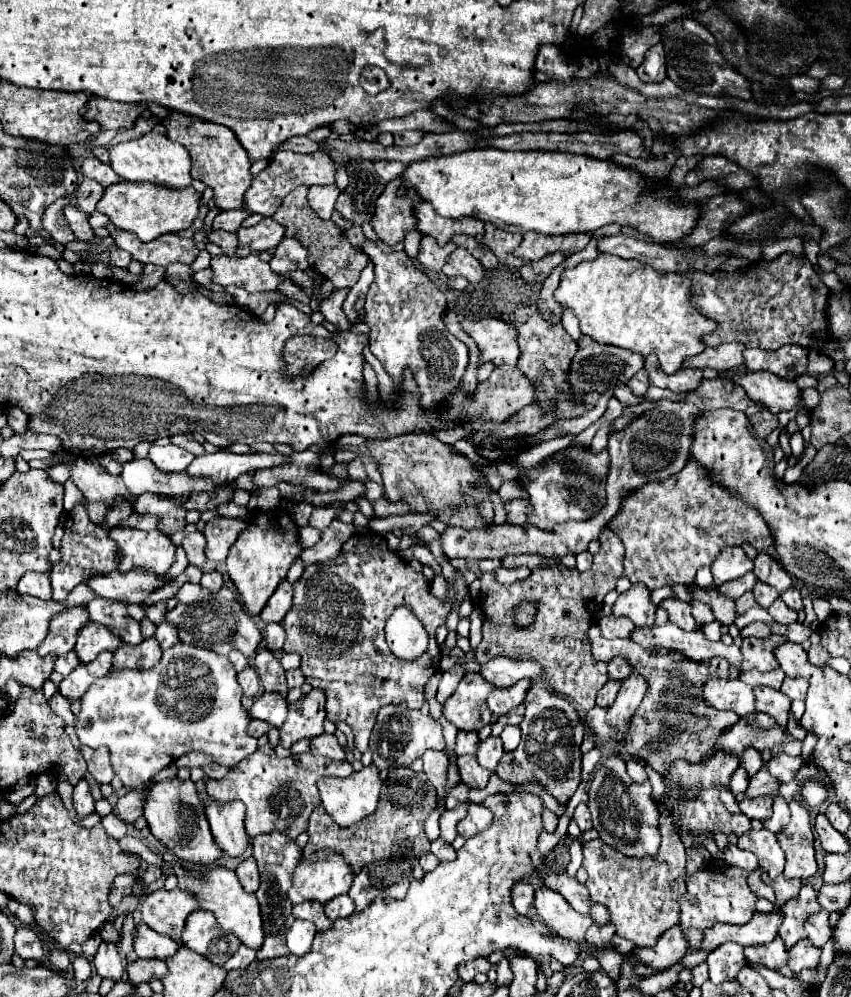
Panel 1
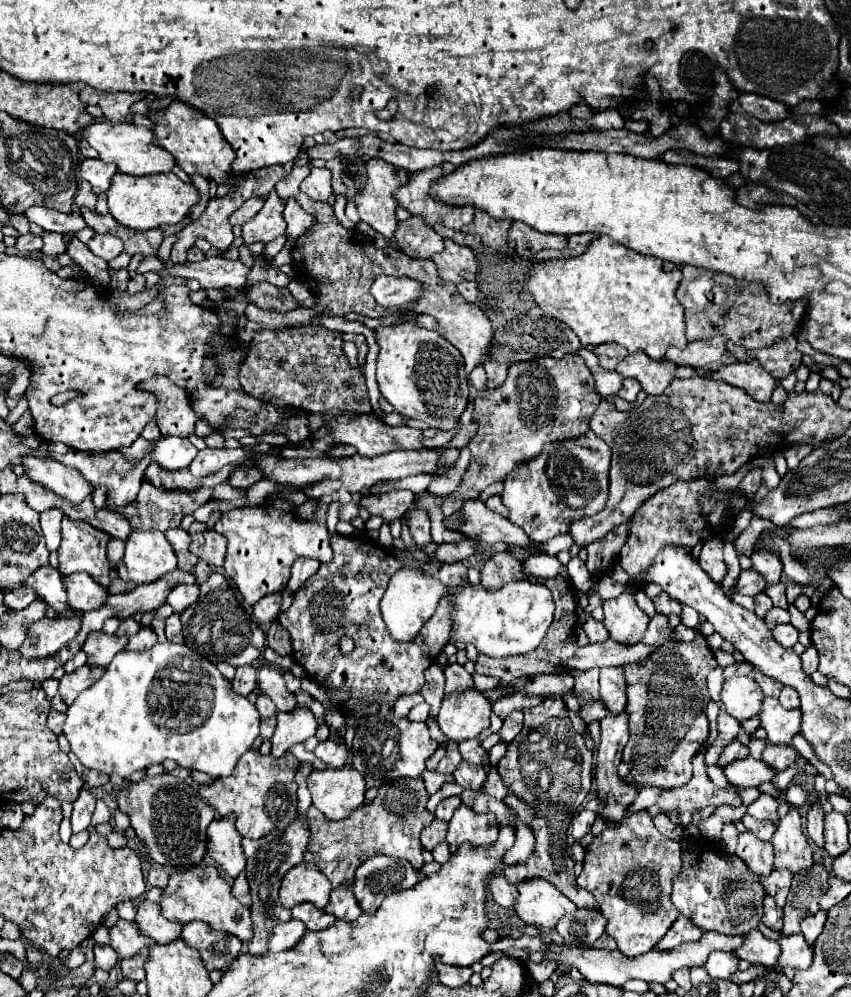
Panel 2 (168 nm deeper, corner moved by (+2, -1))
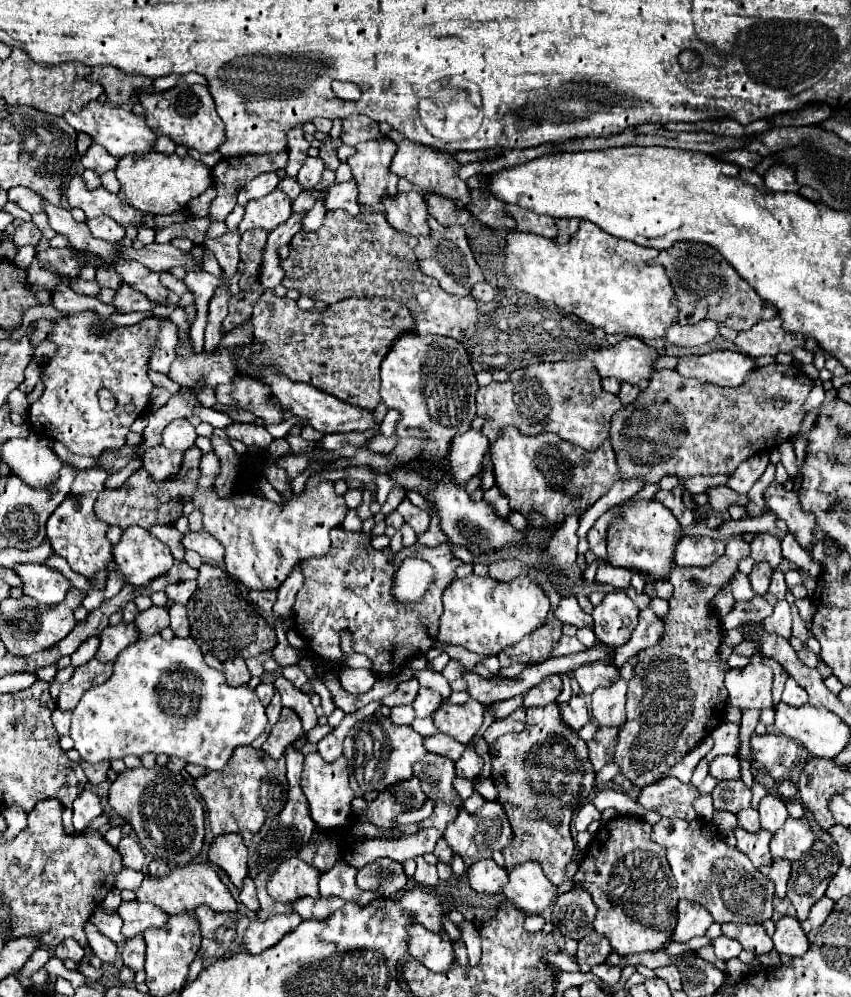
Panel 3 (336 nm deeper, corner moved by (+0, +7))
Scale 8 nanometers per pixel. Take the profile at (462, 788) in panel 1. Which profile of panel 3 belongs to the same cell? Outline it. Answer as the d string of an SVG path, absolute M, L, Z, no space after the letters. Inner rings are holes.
M438 802L436 808L434 808L434 812L432 812L432 816L420 822L420 828L430 828L430 826L434 826L434 828L438 828L438 830L444 832L446 824L452 822L452 820L456 818L456 814L458 814L458 808L456 808L454 804Z

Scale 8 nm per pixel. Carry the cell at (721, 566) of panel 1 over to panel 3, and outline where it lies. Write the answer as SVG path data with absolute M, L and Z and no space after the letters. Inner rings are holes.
M695 525L682 527L680 542L676 546L676 564L678 566L698 566L708 568L724 554L724 542L714 538L699 538Z

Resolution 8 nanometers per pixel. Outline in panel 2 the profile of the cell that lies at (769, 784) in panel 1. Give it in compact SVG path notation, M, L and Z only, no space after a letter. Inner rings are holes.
M702 748L692 758L692 766L694 766L692 780L686 786L662 790L660 798L656 800L660 814L668 814L672 810L678 812L676 820L678 820L678 826L682 828L692 826L692 814L696 810L702 810L706 806L720 806L720 804L730 804L730 806L742 804L736 786L716 788L712 780L704 774L704 752L706 748Z

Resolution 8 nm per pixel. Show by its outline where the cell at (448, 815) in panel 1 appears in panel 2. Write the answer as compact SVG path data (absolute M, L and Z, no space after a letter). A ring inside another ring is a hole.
M432 820L432 824L422 830L422 836L420 836L422 848L424 848L424 850L432 850L436 844L444 842L444 838L446 838L444 832L446 832L446 822L442 822L442 820Z

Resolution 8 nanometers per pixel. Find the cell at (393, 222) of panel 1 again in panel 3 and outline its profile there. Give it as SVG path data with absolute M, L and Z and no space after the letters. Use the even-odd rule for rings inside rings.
M362 142L356 146L356 154L348 158L354 180L358 184L358 204L376 208L382 204L388 190L390 164L396 154L396 142Z

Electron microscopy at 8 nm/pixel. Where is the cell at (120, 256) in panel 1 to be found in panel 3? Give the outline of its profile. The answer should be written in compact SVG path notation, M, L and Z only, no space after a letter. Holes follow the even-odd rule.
M100 216L100 218L94 218L94 220L88 220L86 222L92 236L100 238L100 240L106 240L106 242L118 242L124 238L124 226L120 226L118 222L114 222L112 218L108 216Z

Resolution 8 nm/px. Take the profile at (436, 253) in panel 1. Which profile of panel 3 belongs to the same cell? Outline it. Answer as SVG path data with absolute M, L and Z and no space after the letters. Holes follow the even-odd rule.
M412 190L408 194L396 194L396 198L384 198L384 208L394 230L416 238L428 238L428 206L418 192Z

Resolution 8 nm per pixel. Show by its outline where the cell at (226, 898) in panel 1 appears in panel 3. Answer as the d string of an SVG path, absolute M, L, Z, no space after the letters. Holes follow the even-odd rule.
M210 864L178 866L172 872L168 872L166 876L160 876L160 878L146 876L142 880L142 886L136 890L136 900L150 902L150 904L158 906L160 910L164 910L166 914L192 912L200 904L206 904L216 912L236 912L238 910L238 904L236 904L234 896L230 894L230 890L224 886L218 872Z

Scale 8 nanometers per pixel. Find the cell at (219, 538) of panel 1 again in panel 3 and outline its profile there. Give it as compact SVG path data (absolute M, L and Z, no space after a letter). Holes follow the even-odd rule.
M206 530L200 532L188 532L182 538L182 544L186 550L194 550L202 556L204 562L210 564L222 564L224 558L224 546L220 546L220 542L216 542L216 538L212 538Z

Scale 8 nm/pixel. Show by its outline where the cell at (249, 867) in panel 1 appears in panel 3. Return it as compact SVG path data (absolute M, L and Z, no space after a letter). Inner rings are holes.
M248 876L248 878L244 878L242 890L240 890L240 902L242 902L248 910L252 910L252 912L256 912L256 910L258 910L256 886L254 886L254 882L252 882L252 878L250 878L250 876Z

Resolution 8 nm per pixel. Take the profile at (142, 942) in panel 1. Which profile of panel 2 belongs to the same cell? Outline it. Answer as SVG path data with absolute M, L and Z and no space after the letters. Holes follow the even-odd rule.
M118 920L112 928L108 928L108 934L110 934L110 946L118 952L120 958L130 958L138 950L156 944L152 938L138 934L138 928L126 920Z

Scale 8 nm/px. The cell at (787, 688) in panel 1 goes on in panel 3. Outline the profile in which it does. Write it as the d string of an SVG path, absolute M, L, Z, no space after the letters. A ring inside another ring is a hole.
M788 678L784 694L782 694L782 702L790 704L790 706L802 706L804 702L808 702L808 694L806 694L806 690L802 686L798 686L798 682Z

